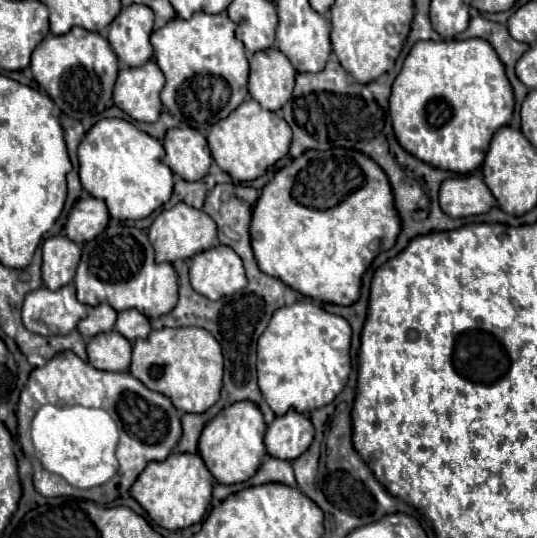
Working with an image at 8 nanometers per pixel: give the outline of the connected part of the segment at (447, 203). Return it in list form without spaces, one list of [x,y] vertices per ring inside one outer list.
[[[482,176],[448,178],[440,186],[440,206],[450,218],[466,218],[488,212],[496,200]]]

